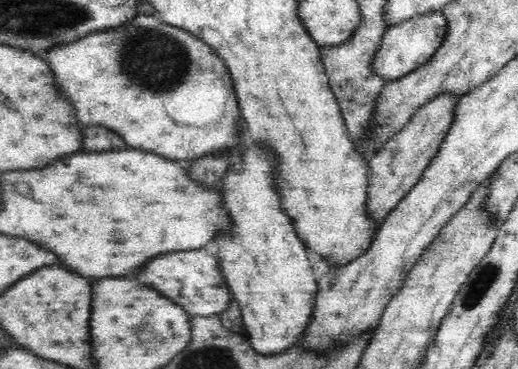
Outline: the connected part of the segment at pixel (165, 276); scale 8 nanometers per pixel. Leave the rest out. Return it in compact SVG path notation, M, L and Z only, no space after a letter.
M208 248L176 250L155 255L144 262L130 277L172 300L191 317L210 317L219 314L233 299L230 288L220 272L219 261Z

